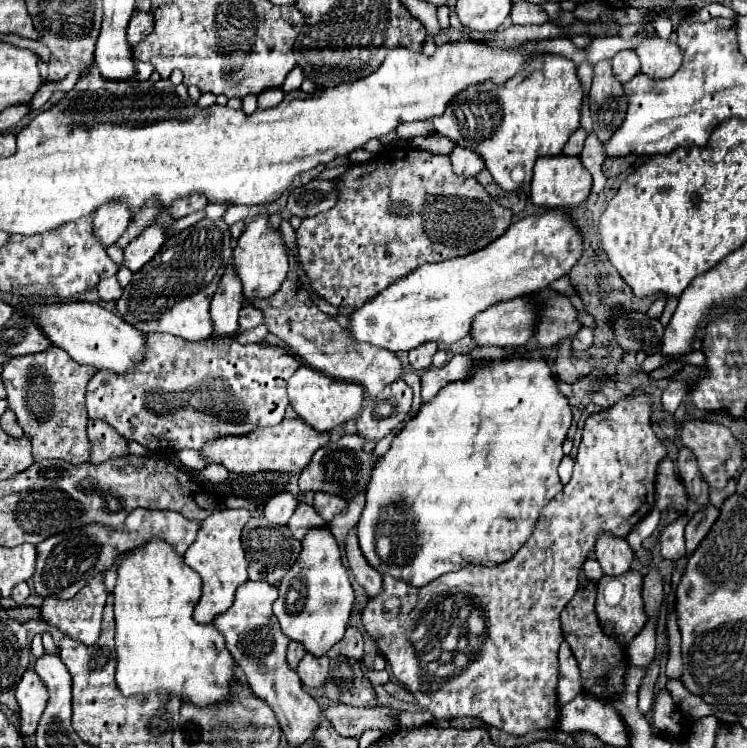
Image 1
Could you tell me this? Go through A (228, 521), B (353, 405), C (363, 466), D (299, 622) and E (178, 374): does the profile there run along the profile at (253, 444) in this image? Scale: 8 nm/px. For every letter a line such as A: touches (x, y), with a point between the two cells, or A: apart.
A: apart
B: touches (311, 425)
C: touches (312, 456)
D: apart
E: touches (240, 434)

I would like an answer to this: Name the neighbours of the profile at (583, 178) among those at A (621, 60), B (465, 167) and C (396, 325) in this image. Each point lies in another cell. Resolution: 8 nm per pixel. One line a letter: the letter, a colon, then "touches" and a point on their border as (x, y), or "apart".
A: apart
B: apart
C: touches (557, 208)

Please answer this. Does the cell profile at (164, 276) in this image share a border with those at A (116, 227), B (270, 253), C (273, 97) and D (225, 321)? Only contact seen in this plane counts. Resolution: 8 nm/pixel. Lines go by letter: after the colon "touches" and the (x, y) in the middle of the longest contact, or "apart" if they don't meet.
A: apart
B: touches (231, 253)
C: apart
D: touches (212, 298)

